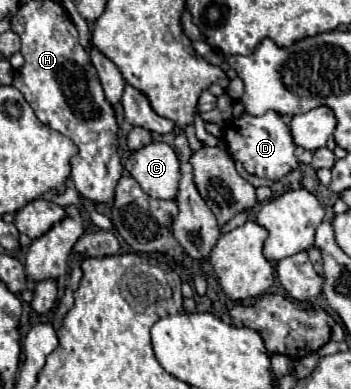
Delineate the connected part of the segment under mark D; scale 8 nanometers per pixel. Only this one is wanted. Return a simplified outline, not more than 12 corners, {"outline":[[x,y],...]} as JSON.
{"outline":[[278,112],[242,114],[224,128],[246,172],[280,180],[298,168]]}

